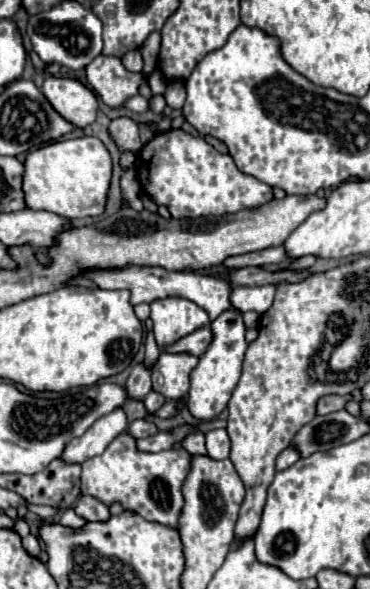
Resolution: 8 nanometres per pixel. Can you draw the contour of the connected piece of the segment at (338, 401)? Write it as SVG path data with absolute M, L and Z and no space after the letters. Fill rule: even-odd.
M324 395L318 399L316 415L328 415L328 413L346 409L348 401L352 401L352 395Z

